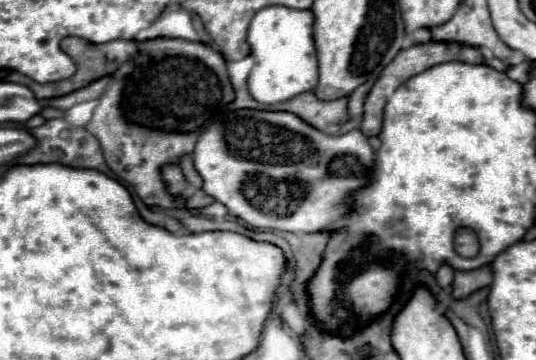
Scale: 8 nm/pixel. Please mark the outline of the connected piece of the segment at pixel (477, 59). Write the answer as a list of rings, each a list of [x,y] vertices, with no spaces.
[[[426,42],[416,44],[406,50],[400,50],[398,56],[386,66],[382,76],[392,76],[400,82],[444,62],[466,62],[466,64],[482,64],[484,58],[478,48],[466,44],[452,44],[452,42]]]

